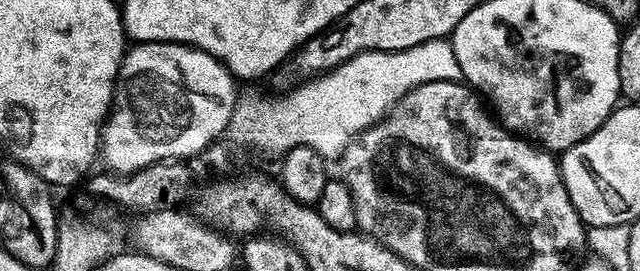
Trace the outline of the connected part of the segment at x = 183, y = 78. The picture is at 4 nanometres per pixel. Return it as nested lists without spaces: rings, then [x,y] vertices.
[[[140,42],[131,45],[122,58],[122,66],[118,69],[118,81],[116,83],[116,97],[112,103],[112,109],[106,115],[102,127],[102,140],[100,143],[100,158],[107,162],[109,169],[117,175],[134,174],[138,170],[146,169],[150,165],[169,162],[171,160],[190,160],[209,148],[215,140],[221,139],[227,133],[230,117],[234,111],[234,103],[237,102],[239,91],[234,90],[236,79],[217,58],[213,58],[208,52],[199,50],[197,46],[187,46],[185,42]]]

